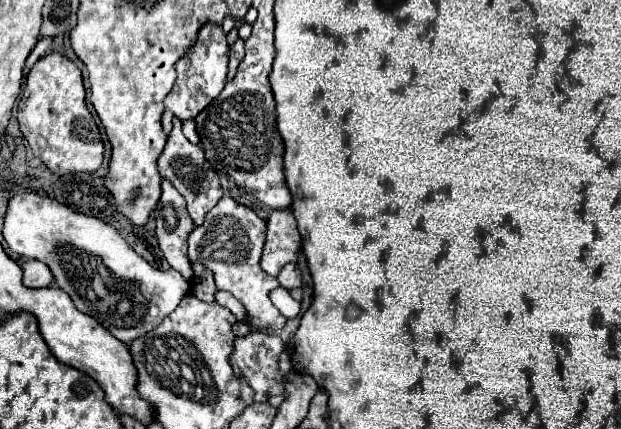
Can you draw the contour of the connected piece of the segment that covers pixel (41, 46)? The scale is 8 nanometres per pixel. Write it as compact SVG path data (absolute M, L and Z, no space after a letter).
M52 37L40 38L36 46L34 47L33 51L27 58L27 63L25 63L25 69L23 69L23 79L27 77L27 73L31 71L31 67L33 67L33 65L38 61L38 59L49 51L52 42L53 42Z

